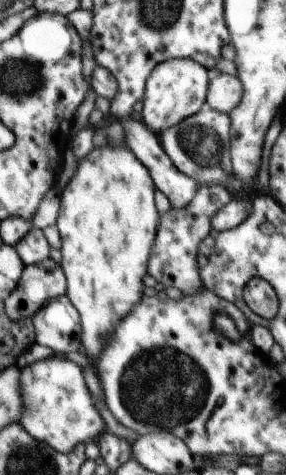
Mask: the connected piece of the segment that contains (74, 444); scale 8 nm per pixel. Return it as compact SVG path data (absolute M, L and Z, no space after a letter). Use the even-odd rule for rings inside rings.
M57 355L21 368L21 386L26 386L26 398L30 398L30 410L26 410L26 418L21 418L21 425L54 450L72 453L82 442L106 432L105 420L94 406L82 368L66 356Z

